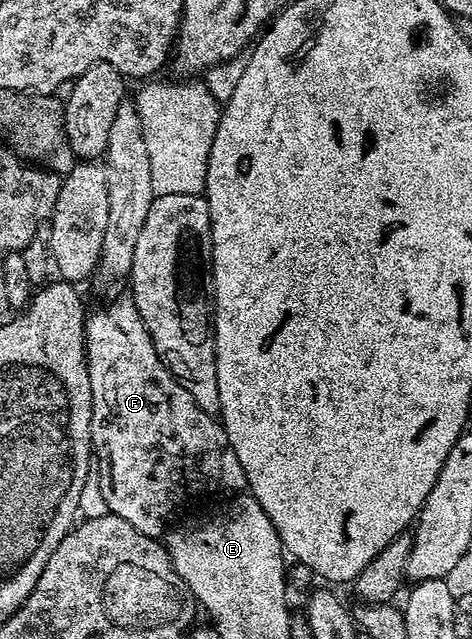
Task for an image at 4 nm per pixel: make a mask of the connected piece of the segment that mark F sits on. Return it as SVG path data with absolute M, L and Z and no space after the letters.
M130 297L116 299L98 308L93 315L91 312L84 325L84 338L92 398L92 454L98 461L102 498L111 514L122 517L122 521L134 525L138 533L146 533L146 537L154 539L169 530L172 514L183 503L199 495L231 496L247 488L246 473L242 473L238 453L234 453L234 445L230 445L223 422L198 409L198 401L194 401L168 372L168 366L158 357L150 333Z

